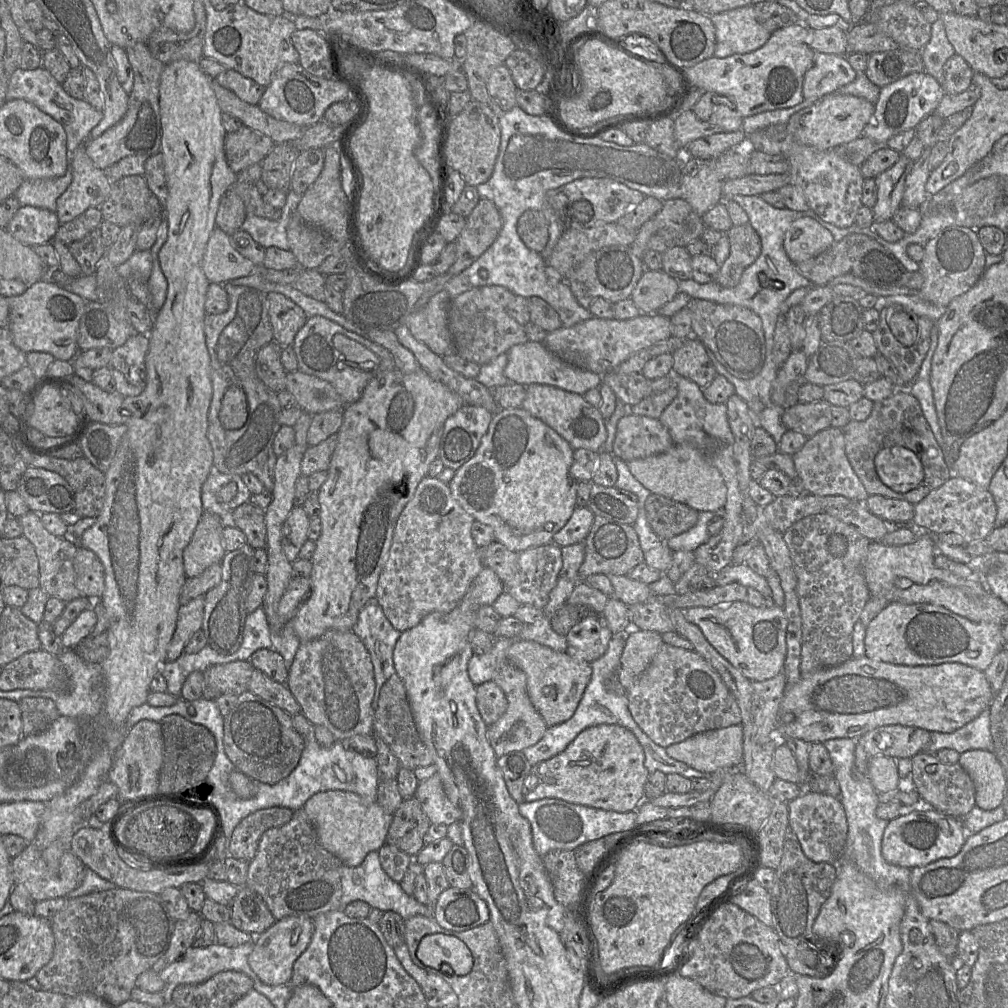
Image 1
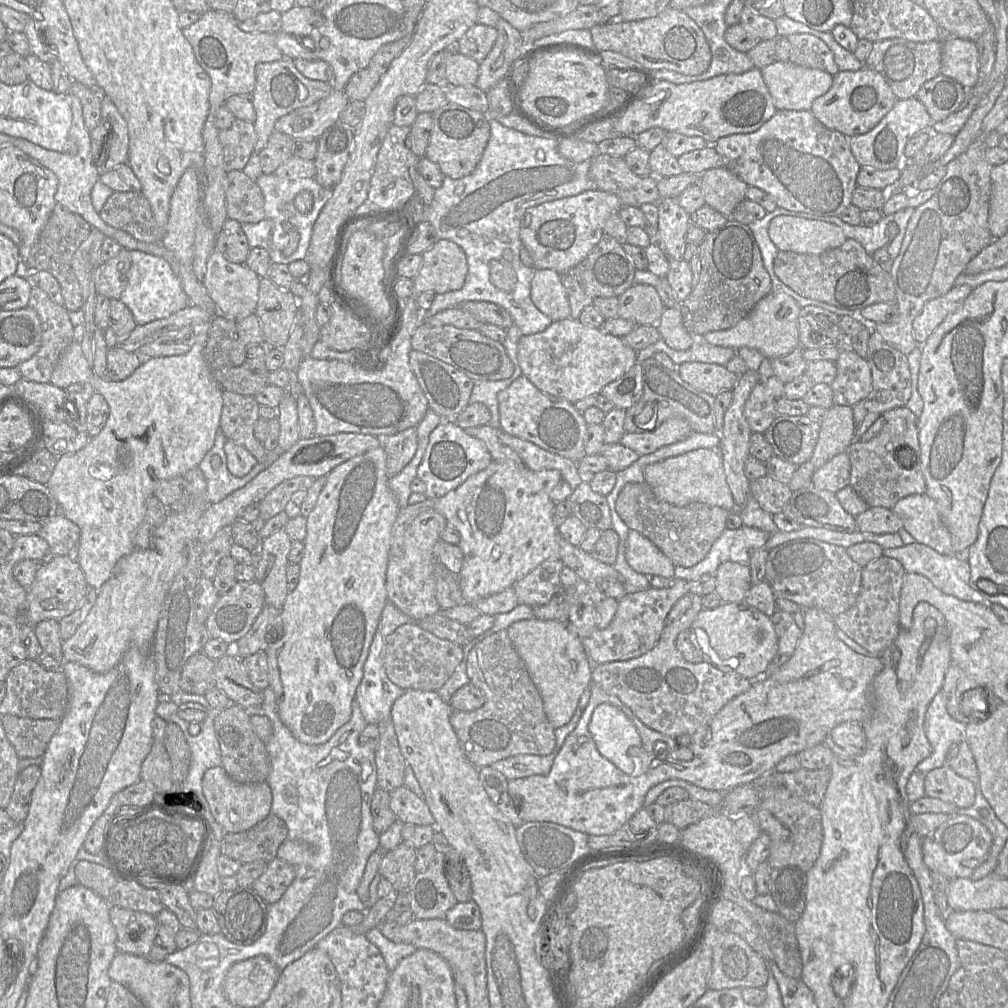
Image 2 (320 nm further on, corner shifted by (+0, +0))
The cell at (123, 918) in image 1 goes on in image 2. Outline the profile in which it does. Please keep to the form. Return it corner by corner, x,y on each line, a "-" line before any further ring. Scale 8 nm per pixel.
110,905
110,919
117,933
118,952
148,957
156,937
155,916

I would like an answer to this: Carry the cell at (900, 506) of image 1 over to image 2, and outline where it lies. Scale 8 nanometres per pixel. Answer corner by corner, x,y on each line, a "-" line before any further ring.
869,507
855,517
857,531
870,534
896,533
902,527
902,521
891,509

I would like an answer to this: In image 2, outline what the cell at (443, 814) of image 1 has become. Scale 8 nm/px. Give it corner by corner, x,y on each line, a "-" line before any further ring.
400,786
389,795
390,808
397,820
403,824
435,826
435,820
425,800
415,795
408,787

